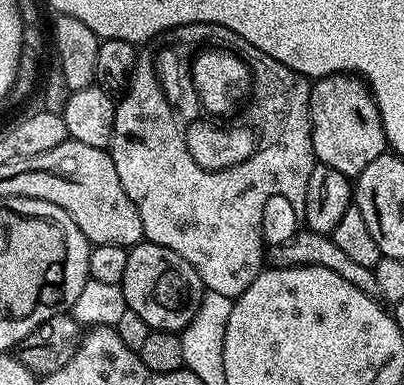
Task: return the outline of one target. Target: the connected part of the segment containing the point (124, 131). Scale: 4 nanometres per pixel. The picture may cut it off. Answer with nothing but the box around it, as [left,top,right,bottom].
[108,46,316,298]

